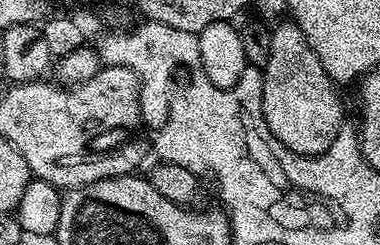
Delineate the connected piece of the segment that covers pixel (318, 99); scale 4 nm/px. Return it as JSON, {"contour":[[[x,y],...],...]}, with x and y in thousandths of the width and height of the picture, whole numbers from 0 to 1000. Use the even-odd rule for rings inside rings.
{"contour":[[[750,86],[711,135],[711,212],[687,294],[692,469],[705,527],[782,633],[839,633],[884,576],[884,543],[905,514],[900,404],[879,327],[863,314],[842,233],[811,184],[800,135],[771,86]]]}

